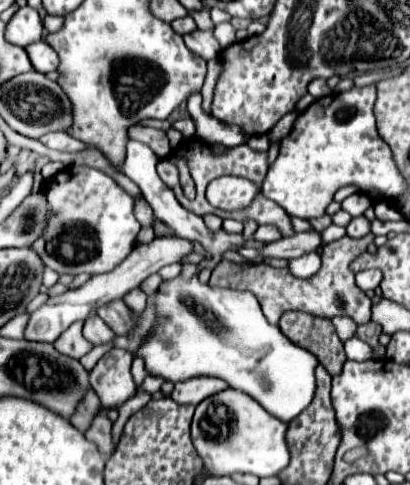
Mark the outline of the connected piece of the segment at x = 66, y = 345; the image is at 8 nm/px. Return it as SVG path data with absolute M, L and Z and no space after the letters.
M75 322L71 328L67 328L67 330L55 340L55 344L53 344L55 350L59 350L61 354L67 354L69 358L81 360L81 358L93 348L93 344L83 338L81 328L83 328L83 322Z

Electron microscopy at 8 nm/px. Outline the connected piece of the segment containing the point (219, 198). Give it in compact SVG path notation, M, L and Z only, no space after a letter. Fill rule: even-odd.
M221 176L213 180L207 188L209 204L221 210L245 208L253 202L255 194L257 194L257 186L253 182L235 176Z

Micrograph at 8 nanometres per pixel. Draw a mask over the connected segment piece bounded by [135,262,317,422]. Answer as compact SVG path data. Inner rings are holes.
M181 264L181 274L173 280L165 280L155 294L157 318L151 326L147 342L141 344L135 352L135 356L145 362L147 374L159 376L173 384L195 376L223 378L229 384L229 388L249 394L275 418L289 422L295 416L299 416L313 400L317 358L301 346L295 346L289 338L285 338L279 326L271 326L263 316L257 298L251 292L201 284L197 272L197 264Z

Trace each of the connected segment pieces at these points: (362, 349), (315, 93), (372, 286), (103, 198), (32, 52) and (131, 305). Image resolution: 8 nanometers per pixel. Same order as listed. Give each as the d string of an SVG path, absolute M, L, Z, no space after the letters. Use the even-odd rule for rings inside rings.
M351 338L345 344L345 352L347 352L349 360L369 360L369 358L373 358L373 348L359 338Z
M317 78L317 80L313 80L311 84L309 84L309 94L313 96L313 98L323 98L323 96L327 96L327 94L331 94L333 90L327 86L327 82L325 80L321 80L321 78Z
M363 270L363 272L359 272L355 276L355 280L357 280L357 286L361 290L369 292L369 290L377 290L379 288L379 284L383 280L383 274L381 274L381 270Z
M71 166L59 172L47 186L47 202L53 210L47 232L31 246L47 268L59 274L103 274L109 272L115 262L123 262L133 248L135 236L139 232L139 222L133 216L133 198L107 174L89 166Z
M39 40L39 42L31 44L31 46L27 46L25 50L27 50L27 54L29 54L29 58L31 58L31 64L33 64L33 68L35 68L37 72L47 74L47 72L57 70L59 58L57 58L55 50L53 50L47 42Z
M135 288L131 292L127 292L127 296L123 296L123 302L127 304L129 310L133 310L133 314L141 314L145 310L145 304L147 304L147 296Z

